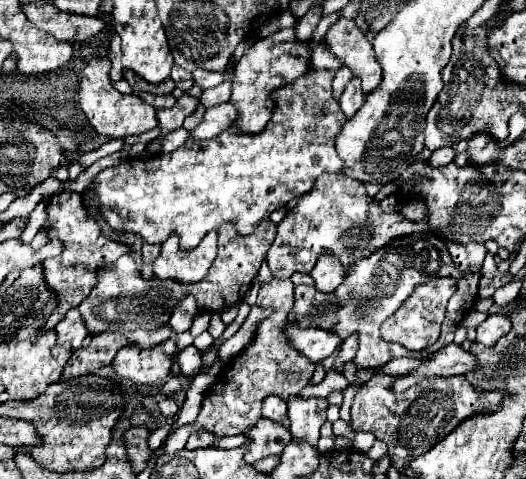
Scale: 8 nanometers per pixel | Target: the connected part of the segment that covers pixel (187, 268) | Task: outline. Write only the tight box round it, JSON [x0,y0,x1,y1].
[153,232,217,284]

